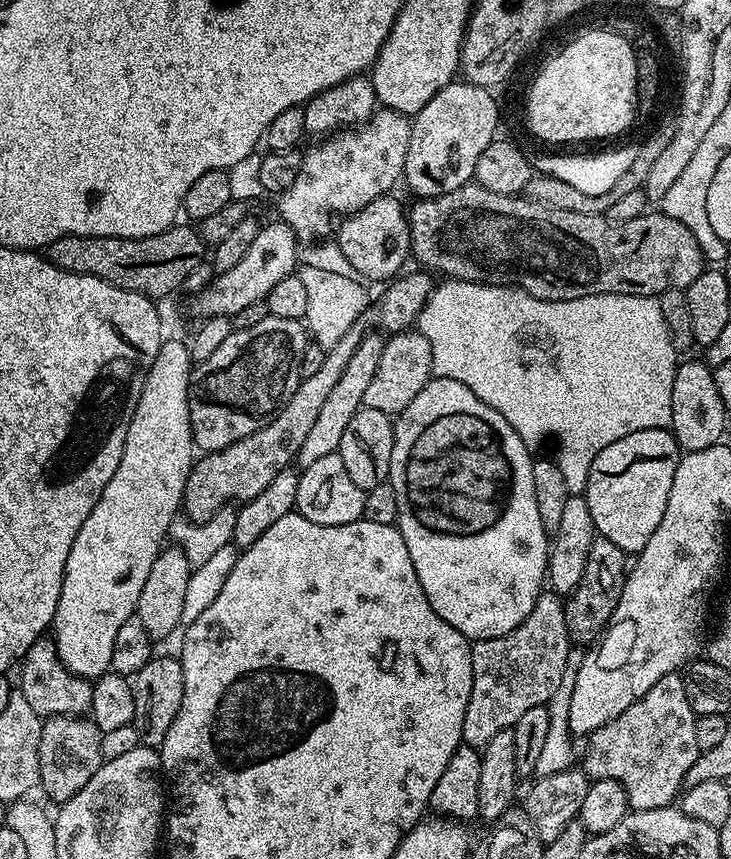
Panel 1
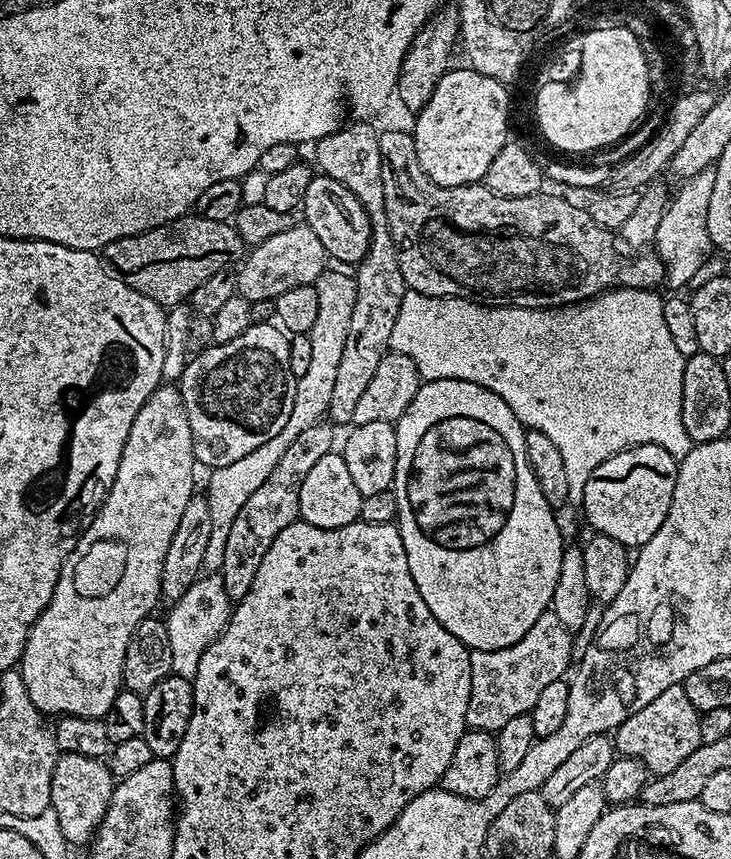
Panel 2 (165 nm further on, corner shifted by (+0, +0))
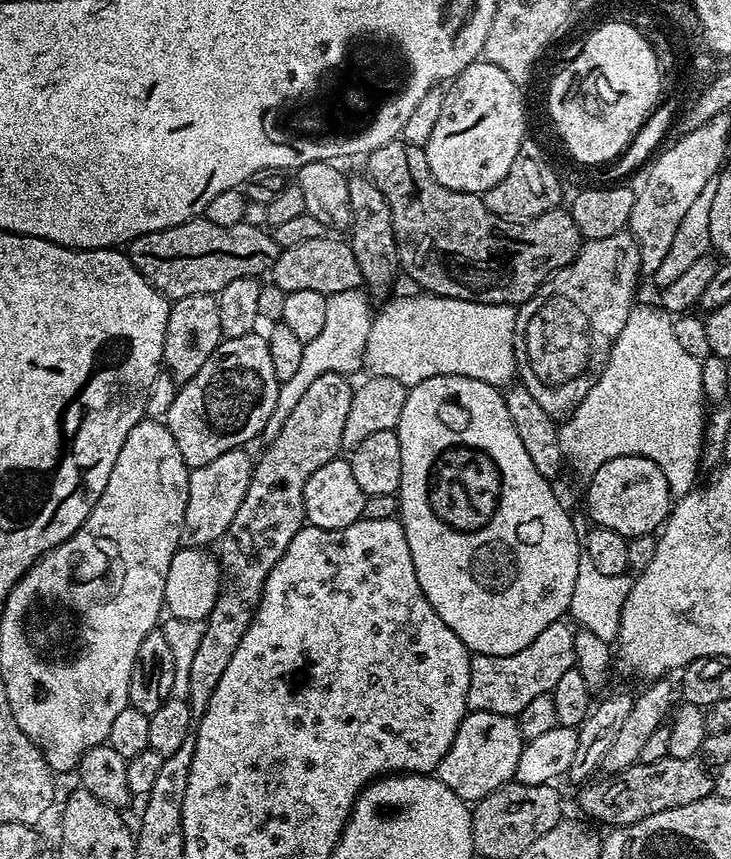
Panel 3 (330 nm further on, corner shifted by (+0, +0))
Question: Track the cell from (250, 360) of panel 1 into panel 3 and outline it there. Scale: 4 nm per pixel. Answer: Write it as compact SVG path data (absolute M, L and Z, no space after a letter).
M263 335L221 339L214 354L206 358L206 366L202 366L194 378L179 385L180 393L168 408L168 429L174 434L189 469L206 466L206 462L214 462L218 454L244 448L255 436L257 439L270 414L274 414L281 383L274 374L270 346Z

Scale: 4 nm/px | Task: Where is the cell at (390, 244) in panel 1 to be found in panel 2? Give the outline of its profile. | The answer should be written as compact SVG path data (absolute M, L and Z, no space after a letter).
M323 174L313 175L310 186L306 186L302 220L310 226L310 230L314 230L314 234L318 234L318 242L322 242L329 257L357 265L368 253L372 237L370 218L362 202L358 202L358 198L354 198L354 194L350 194L342 182L334 182L334 178Z

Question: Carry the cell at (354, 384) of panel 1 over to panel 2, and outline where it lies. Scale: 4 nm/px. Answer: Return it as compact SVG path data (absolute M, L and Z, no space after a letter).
M352 122L314 144L315 167L323 175L334 178L334 182L342 182L342 186L362 202L372 227L368 253L356 265L354 314L350 314L350 330L346 330L346 346L342 346L342 359L338 361L338 375L326 413L327 419L336 426L352 424L358 398L362 398L366 386L370 386L370 378L374 378L378 371L378 362L382 362L385 352L389 351L390 334L394 330L398 310L402 310L406 291L402 270L398 266L398 250L394 246L392 231L388 229L384 201L386 190L382 187L382 154L378 150L377 129L372 129L372 126L368 122Z

